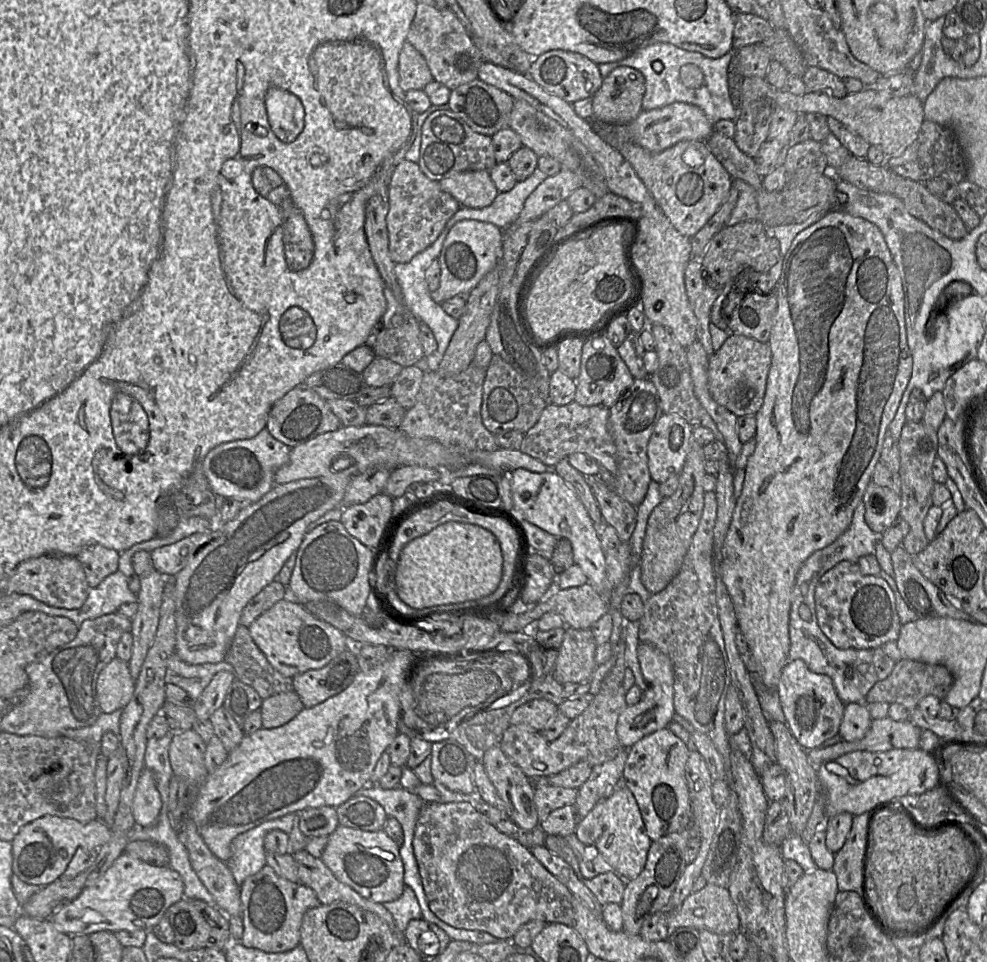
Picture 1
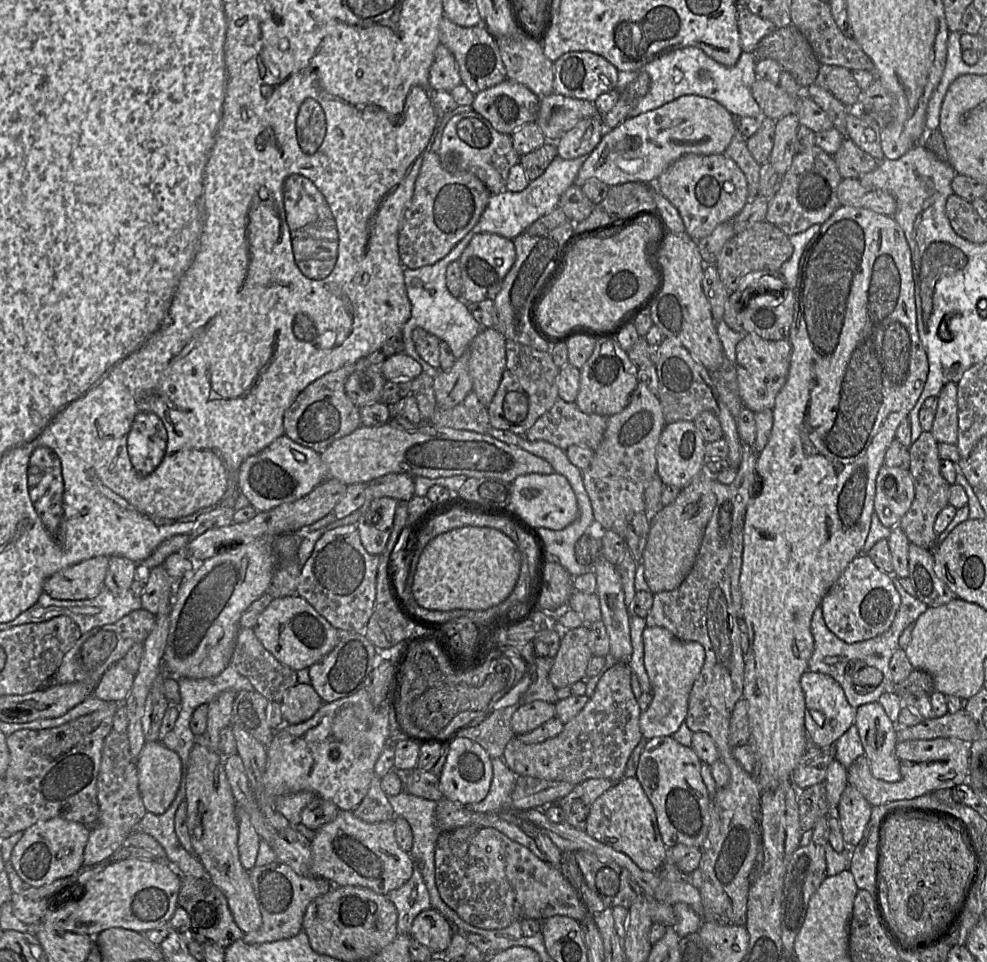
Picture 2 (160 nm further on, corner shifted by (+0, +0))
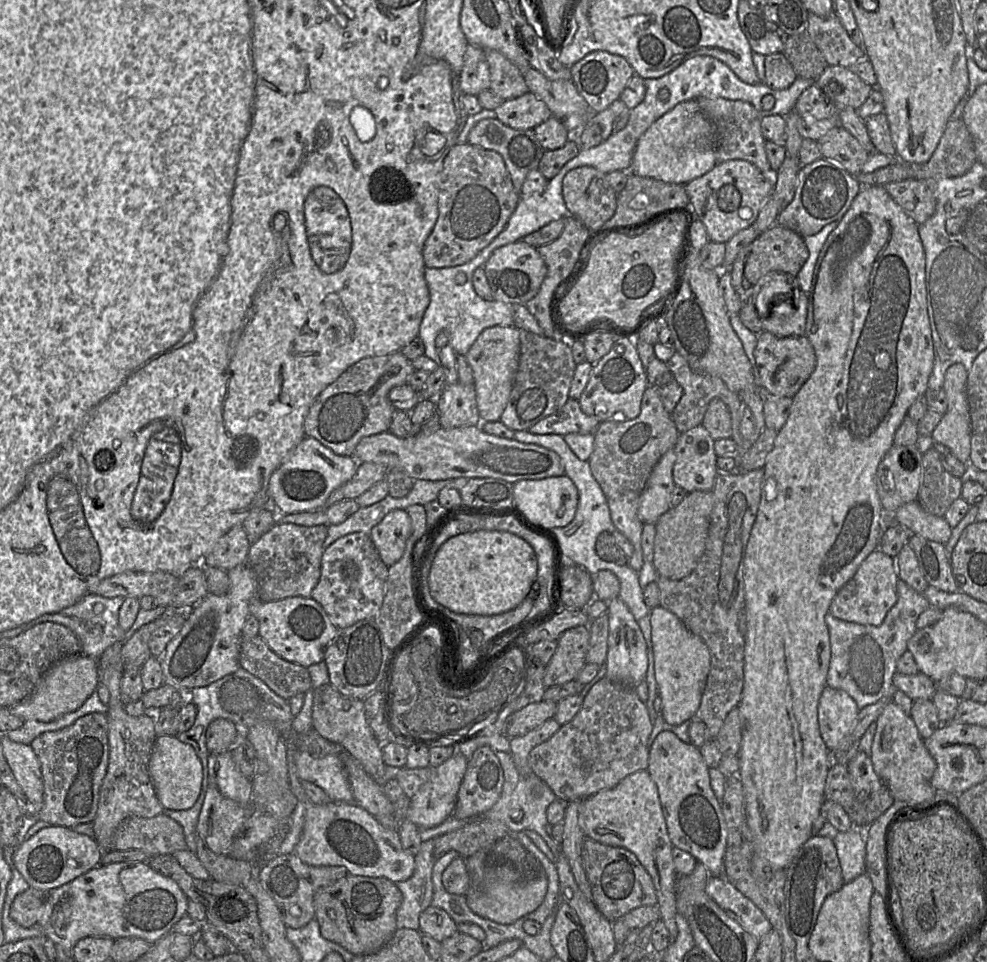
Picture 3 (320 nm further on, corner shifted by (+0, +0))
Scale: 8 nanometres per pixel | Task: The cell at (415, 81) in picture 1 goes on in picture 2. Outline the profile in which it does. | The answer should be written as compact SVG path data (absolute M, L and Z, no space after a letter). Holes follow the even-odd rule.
M440 44L435 51L435 59L429 73L431 91L450 92L460 84L462 81L455 58L448 48Z

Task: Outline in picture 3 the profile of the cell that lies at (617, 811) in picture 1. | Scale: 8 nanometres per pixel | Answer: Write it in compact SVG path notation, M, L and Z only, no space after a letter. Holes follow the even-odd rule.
M647 770L636 771L615 787L600 791L580 801L579 825L585 834L601 844L625 848L636 855L653 880L660 911L660 920L674 942L678 929L675 922L677 873L673 864L674 846L668 836L658 788Z

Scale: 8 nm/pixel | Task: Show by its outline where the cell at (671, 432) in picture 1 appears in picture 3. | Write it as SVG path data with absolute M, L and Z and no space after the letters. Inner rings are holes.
M703 425L680 433L673 447L676 455L673 481L687 493L712 491L719 474L715 440Z

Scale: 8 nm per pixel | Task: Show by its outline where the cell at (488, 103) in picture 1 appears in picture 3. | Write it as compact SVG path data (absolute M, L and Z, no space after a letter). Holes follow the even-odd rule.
M530 91L505 100L494 112L496 119L516 130L534 129L552 116L546 104Z

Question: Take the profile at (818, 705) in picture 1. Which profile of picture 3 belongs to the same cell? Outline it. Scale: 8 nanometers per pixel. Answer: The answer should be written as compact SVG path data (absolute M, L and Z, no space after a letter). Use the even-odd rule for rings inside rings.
M826 686L818 702L818 725L823 741L832 752L846 753L857 723L859 708L845 691Z

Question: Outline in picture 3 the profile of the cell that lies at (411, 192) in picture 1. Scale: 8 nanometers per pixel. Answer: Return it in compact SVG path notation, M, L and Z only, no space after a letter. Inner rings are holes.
M468 143L455 144L443 161L439 215L422 251L425 267L454 267L471 261L502 232L520 198L499 153Z

